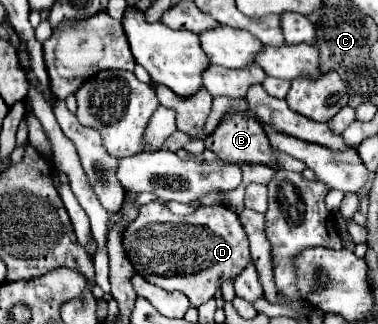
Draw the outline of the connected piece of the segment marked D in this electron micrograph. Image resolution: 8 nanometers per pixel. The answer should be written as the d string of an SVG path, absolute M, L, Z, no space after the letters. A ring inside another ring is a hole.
M150 202L124 232L124 246L138 274L164 290L180 290L198 308L228 278L236 278L250 262L248 238L238 216L226 206L200 206L190 216L176 216L164 204Z

